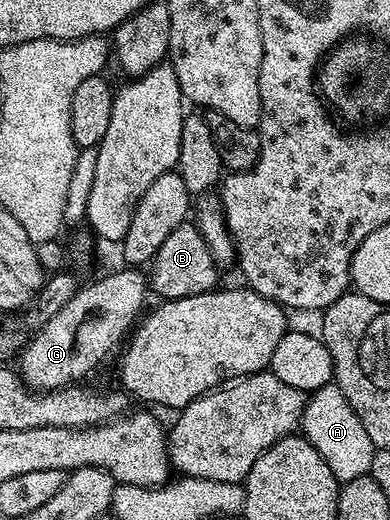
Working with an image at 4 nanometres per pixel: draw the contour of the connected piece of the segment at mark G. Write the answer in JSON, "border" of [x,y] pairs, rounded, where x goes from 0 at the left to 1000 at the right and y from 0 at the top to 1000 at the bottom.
{"border":[[[321,513],[305,525],[256,533],[233,548],[213,546],[200,563],[79,646],[87,650],[56,679],[51,708],[51,723],[79,752],[133,756],[172,740],[218,735],[218,725],[292,669],[300,673],[315,650],[346,631],[367,600],[364,585],[379,573],[377,527],[344,513]]]}

